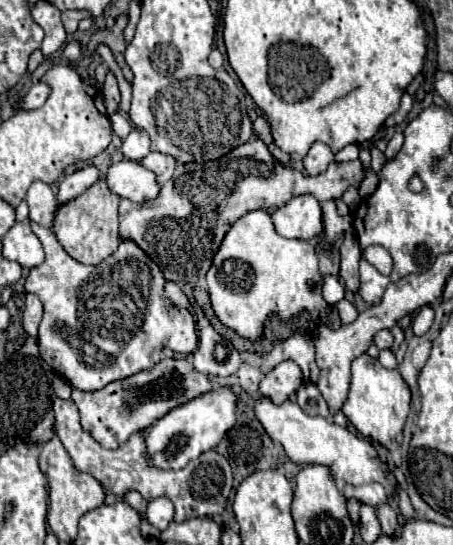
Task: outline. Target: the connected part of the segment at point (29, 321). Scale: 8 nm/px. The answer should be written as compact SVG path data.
M26 293L24 297L24 313L22 313L22 323L28 335L38 337L38 323L42 319L42 303L36 295Z

